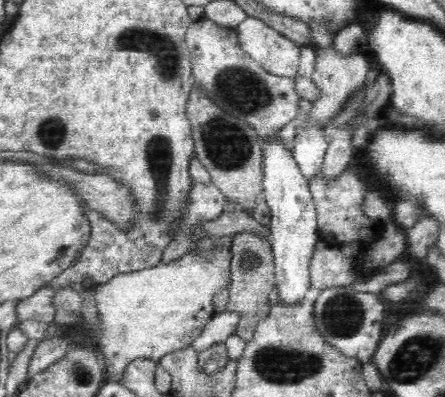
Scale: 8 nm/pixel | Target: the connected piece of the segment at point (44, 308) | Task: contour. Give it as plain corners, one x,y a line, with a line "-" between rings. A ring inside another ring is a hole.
43,286
33,295
19,301
16,305
16,313
19,321
35,320
45,323
52,323
55,317
56,307
53,305
53,297
62,287
54,288

